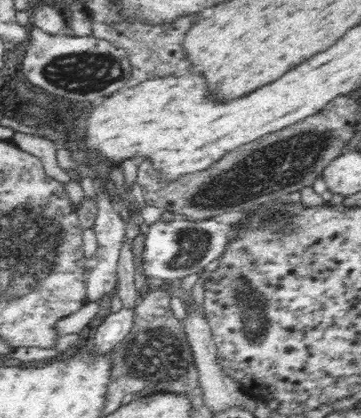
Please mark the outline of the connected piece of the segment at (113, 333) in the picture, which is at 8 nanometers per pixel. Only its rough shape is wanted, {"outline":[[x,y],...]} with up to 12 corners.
{"outline":[[135,310],[107,316],[88,334],[94,354],[112,352],[129,334]]}

